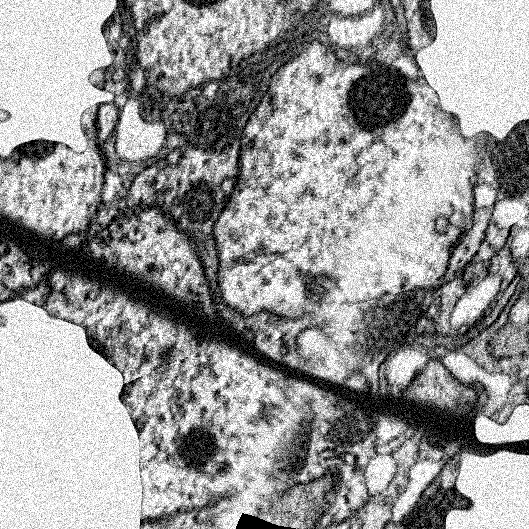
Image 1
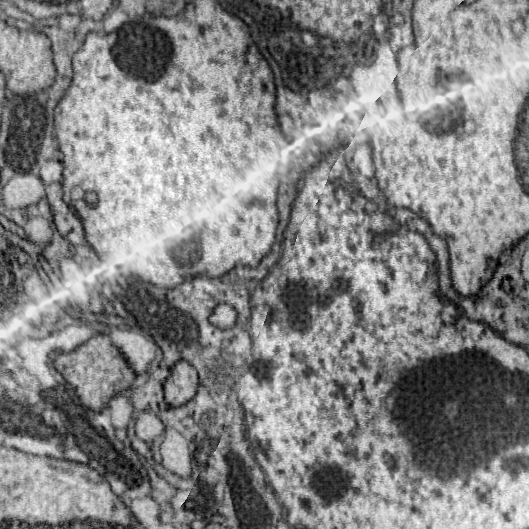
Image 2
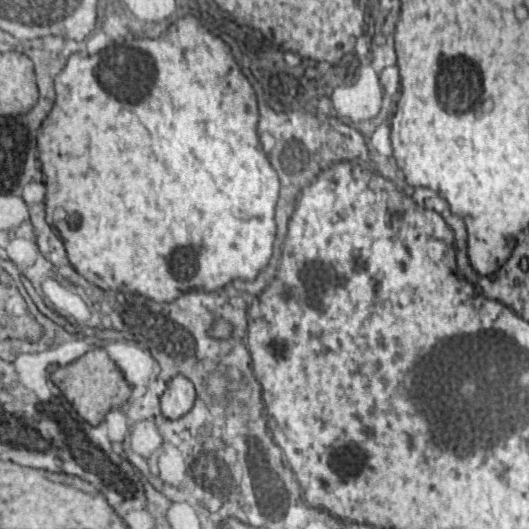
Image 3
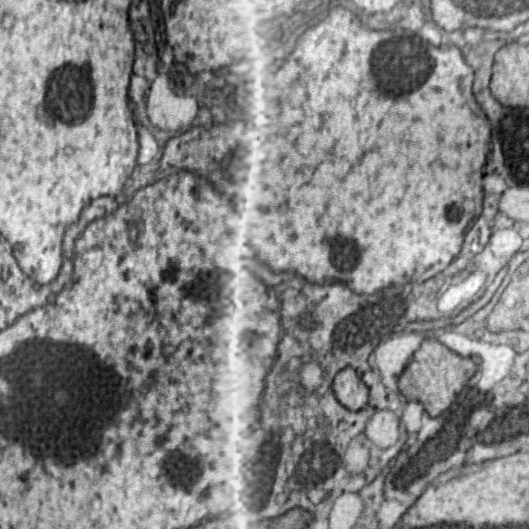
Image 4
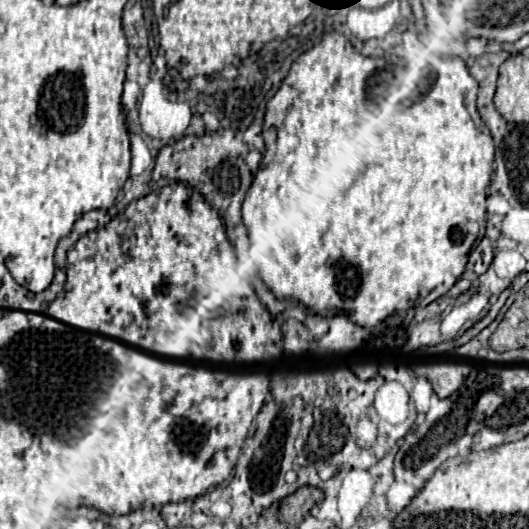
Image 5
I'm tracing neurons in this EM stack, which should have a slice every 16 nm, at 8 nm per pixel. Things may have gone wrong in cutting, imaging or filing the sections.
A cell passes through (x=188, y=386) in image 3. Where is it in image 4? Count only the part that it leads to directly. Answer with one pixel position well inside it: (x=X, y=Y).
(x=351, y=392)

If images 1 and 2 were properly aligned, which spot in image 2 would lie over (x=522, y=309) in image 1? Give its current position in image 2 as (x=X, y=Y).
(x=33, y=284)

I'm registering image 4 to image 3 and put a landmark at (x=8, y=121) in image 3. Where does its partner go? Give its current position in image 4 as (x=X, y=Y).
(x=520, y=112)

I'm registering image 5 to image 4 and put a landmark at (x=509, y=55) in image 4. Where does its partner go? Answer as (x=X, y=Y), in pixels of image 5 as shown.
(x=513, y=67)

